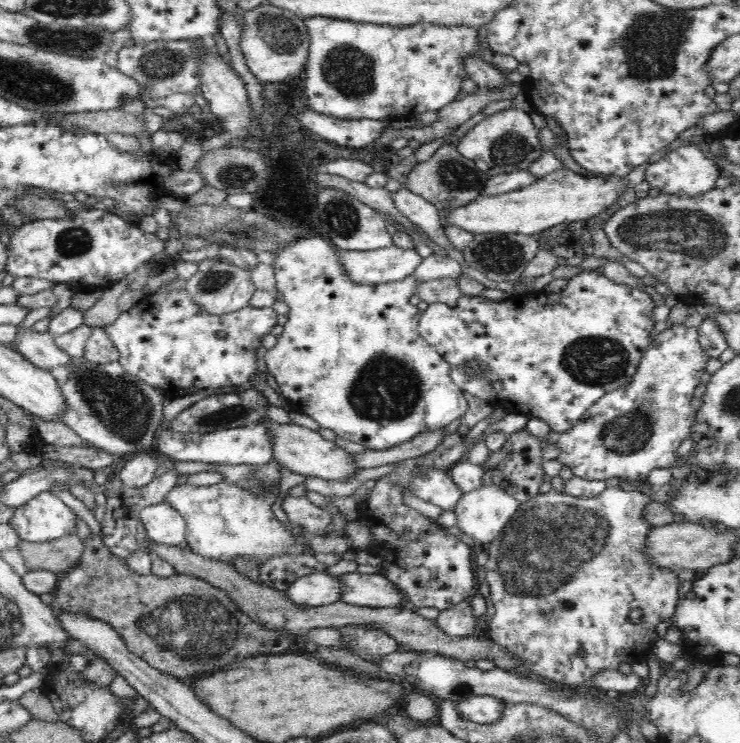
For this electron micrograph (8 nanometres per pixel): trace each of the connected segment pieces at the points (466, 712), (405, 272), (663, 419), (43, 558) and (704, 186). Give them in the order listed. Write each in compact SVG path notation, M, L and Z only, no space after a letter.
M469 696L457 702L458 712L466 719L478 724L490 724L501 717L506 702L493 696Z
M394 244L362 252L338 249L337 259L352 282L364 285L404 281L424 264L415 248L400 248Z
M674 323L660 332L628 384L600 397L568 432L551 431L548 440L540 440L542 448L548 443L560 447L558 461L584 480L619 477L644 484L652 470L674 466L678 462L676 449L686 440L697 417L690 400L709 360L698 338L697 329L684 323Z
M72 534L46 542L22 541L19 549L30 572L44 570L60 575L78 566L84 546L77 534Z
M685 144L672 152L667 153L664 158L658 162L652 163L645 171L645 179L651 188L658 188L661 194L677 194L678 196L698 196L704 194L708 190L715 187L716 180L721 174L721 169L710 158L706 158L704 154L696 147Z

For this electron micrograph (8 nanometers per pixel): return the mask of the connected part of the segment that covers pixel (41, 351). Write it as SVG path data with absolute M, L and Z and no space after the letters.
M32 327L19 329L13 347L34 366L46 371L66 366L71 360L71 356L60 350L55 343L55 337Z

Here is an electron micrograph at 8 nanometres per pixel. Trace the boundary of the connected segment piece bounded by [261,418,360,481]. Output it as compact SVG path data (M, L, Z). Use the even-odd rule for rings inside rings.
M270 418L262 419L261 425L267 428L267 432L271 436L271 452L275 461L296 474L306 477L317 476L327 481L343 481L340 479L344 479L360 469L359 466L356 466L353 454L338 447L334 441L325 440L320 432L294 423L279 424Z

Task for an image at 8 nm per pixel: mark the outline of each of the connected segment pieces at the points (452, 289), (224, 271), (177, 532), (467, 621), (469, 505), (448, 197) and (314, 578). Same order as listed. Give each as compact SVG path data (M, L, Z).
M450 277L426 279L419 285L415 295L428 304L442 302L452 306L463 296L458 281Z
M219 259L207 272L197 271L187 279L186 286L183 288L199 308L203 308L208 314L218 315L232 313L248 306L250 298L257 290L248 270L225 262L223 259Z
M167 503L146 506L140 514L148 538L156 544L166 544L166 547L178 546L185 541L185 519Z
M467 601L454 603L451 607L441 610L438 618L433 620L442 633L452 637L468 637L476 632L478 622L474 619L471 604Z
M493 485L481 486L477 490L464 494L462 500L458 502L458 506L453 511L456 513L456 525L460 531L487 547L508 526L510 518L516 514L518 506L520 506L520 503L510 494L506 493L504 488Z
M442 144L428 162L418 163L412 169L404 186L442 212L464 206L467 202L477 199L489 177L474 161L462 157L454 144Z
M316 572L291 582L285 593L298 606L326 606L339 601L341 582L338 576Z

